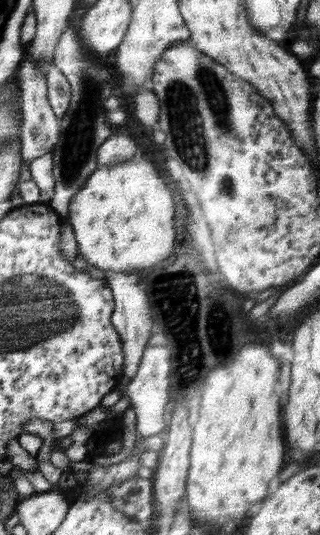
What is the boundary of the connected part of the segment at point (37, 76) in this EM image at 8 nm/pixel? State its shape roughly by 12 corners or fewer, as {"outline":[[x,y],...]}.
{"outline":[[23,61],[22,163],[56,146],[60,119],[48,102],[44,71]]}

